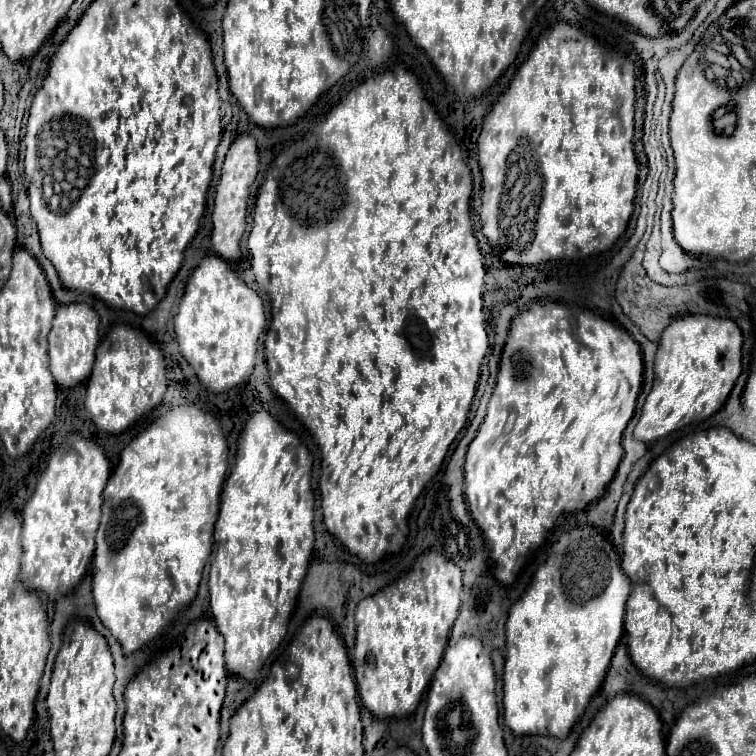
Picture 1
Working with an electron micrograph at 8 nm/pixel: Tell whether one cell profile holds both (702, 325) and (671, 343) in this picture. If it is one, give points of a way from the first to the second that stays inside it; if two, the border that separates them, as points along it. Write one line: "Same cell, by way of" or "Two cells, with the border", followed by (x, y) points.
Same cell, by way of (671, 338)

